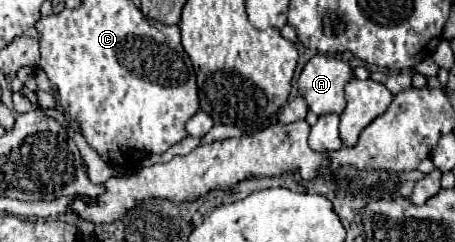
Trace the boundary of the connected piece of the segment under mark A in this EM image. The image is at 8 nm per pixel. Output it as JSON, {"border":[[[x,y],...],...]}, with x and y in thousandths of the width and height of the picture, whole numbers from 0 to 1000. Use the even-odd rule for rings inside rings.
{"border":[[[690,227],[655,318],[655,376],[673,409],[677,450],[699,483],[752,467],[760,442],[756,351],[769,326],[774,285],[765,260],[716,227]]]}

